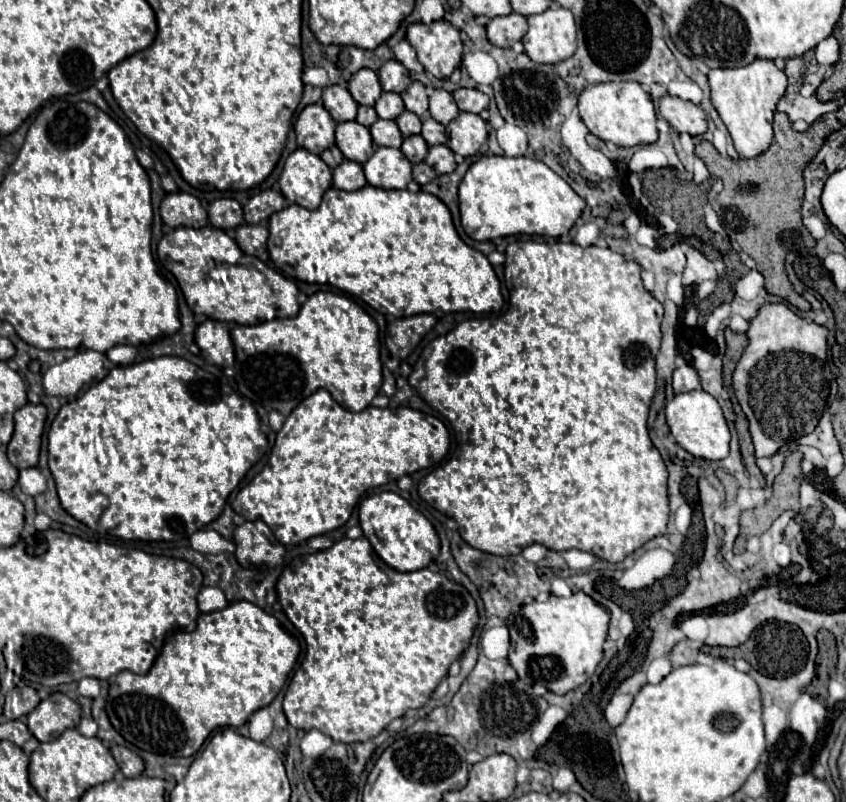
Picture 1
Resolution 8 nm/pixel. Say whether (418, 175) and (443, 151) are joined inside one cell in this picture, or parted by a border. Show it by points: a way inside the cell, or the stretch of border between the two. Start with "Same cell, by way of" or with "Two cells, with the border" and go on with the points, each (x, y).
Two cells, with the border (424, 161), (425, 163), (427, 163), (427, 165), (430, 165), (435, 170), (435, 173), (437, 173), (438, 176)

